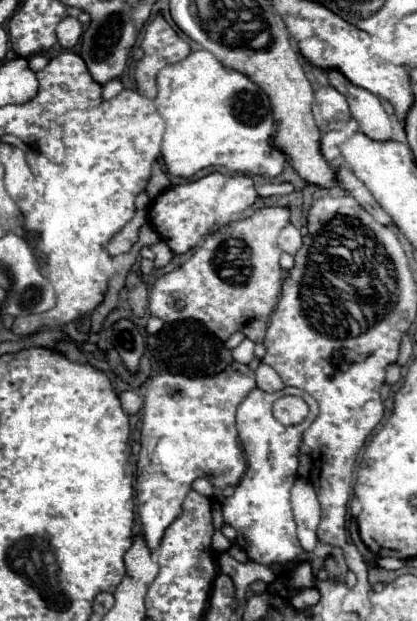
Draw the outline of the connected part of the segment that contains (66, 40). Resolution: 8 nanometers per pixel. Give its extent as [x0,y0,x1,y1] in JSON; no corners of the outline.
[56,17,82,49]

